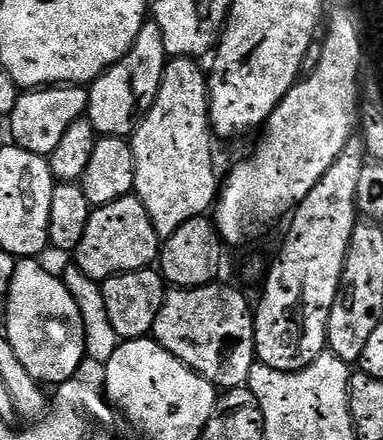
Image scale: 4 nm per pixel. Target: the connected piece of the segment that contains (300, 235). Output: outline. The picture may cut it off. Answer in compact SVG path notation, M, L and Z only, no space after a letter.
M354 135L346 143L344 154L334 163L334 167L322 177L318 187L314 187L314 191L310 191L310 195L306 195L304 202L296 206L291 214L292 226L288 229L288 238L280 249L280 258L267 270L266 280L262 285L264 294L260 297L260 306L257 304L254 309L256 359L259 364L274 371L297 373L300 369L310 367L326 351L328 320L336 305L336 298L342 292L344 264L348 258L352 232L358 226L356 192L358 175L362 175L365 164L364 138Z

